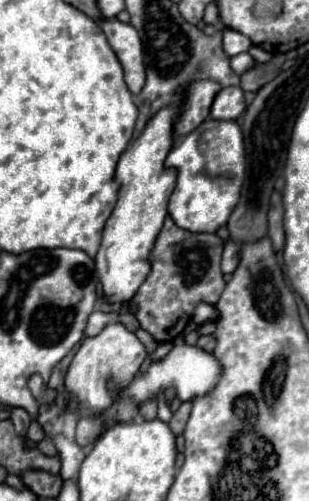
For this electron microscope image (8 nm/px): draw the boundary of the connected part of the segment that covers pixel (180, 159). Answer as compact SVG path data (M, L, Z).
M207 118L173 146L165 166L177 168L177 184L169 198L169 216L179 228L191 232L217 232L227 226L227 220L239 202L245 174L243 134L237 122Z

